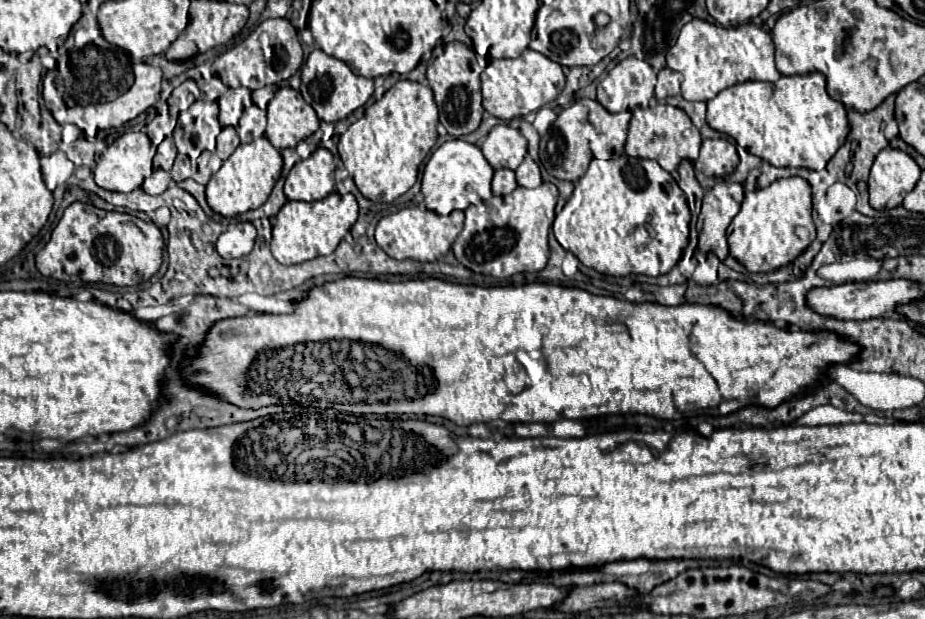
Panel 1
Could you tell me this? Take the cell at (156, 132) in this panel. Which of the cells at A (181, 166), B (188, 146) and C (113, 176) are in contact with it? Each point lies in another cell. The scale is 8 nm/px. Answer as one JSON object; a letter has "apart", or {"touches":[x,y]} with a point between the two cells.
{"A":"apart","B":{"touches":[174,127]},"C":{"touches":[149,139]}}

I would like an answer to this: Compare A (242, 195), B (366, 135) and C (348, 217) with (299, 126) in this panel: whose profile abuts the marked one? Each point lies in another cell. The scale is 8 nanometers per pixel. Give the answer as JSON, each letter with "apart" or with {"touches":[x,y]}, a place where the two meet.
{"A":{"touches":[271,143]},"B":"apart","C":"apart"}

